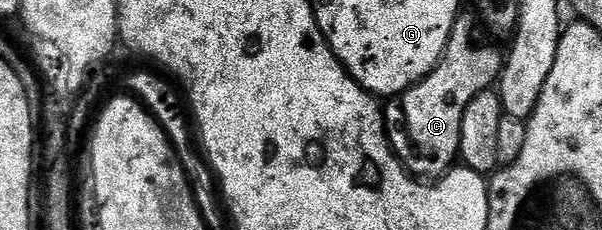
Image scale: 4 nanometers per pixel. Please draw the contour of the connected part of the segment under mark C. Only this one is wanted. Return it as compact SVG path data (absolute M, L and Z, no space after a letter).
M465 21L455 23L442 60L396 101L385 104L386 140L403 167L415 177L441 177L455 166L464 109L480 92L491 90L502 74L503 52L498 52L482 36L483 28L478 27L469 27Z

